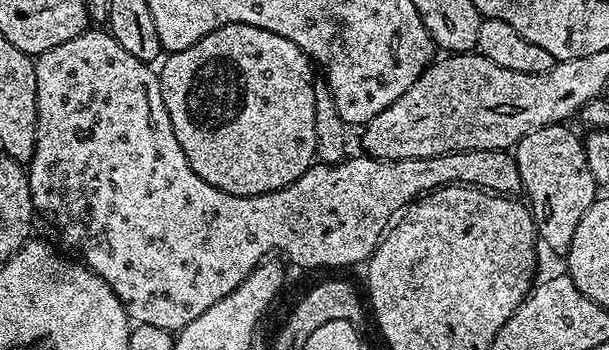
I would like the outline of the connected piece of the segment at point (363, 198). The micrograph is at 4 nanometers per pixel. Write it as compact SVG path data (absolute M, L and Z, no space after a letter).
M87 30L76 38L64 42L64 46L56 46L48 50L43 56L34 61L36 70L36 150L34 157L28 165L30 178L30 197L34 203L35 213L39 217L47 216L58 227L58 232L71 244L78 248L77 255L84 261L86 267L91 268L120 298L127 316L134 324L147 324L148 326L160 326L164 330L177 333L192 318L200 318L208 306L220 302L252 270L263 260L267 259L279 248L288 259L302 268L346 268L349 264L361 265L369 261L370 256L376 250L376 246L382 241L382 237L392 221L405 209L407 204L413 204L419 196L429 194L436 188L444 188L448 184L468 184L471 188L481 188L495 194L518 194L523 191L522 175L513 155L506 150L464 150L463 152L449 152L432 158L404 158L403 160L378 160L374 156L365 154L351 155L339 164L315 163L296 182L292 182L287 188L281 188L275 192L265 192L255 196L237 196L228 194L200 178L192 166L188 166L188 158L184 158L184 150L180 150L180 142L176 142L176 134L172 130L172 118L168 118L168 110L164 106L162 97L162 81L159 73L154 72L145 60L132 58L120 42L116 42L109 31Z

